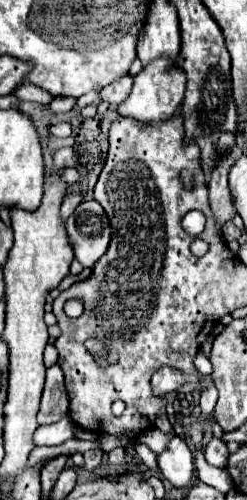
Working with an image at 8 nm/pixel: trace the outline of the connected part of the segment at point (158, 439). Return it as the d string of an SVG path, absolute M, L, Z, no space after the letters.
M157 428L151 429L148 434L142 433L138 442L146 444L156 455L162 453L167 447L167 443L176 435L172 429L169 433L164 433Z

